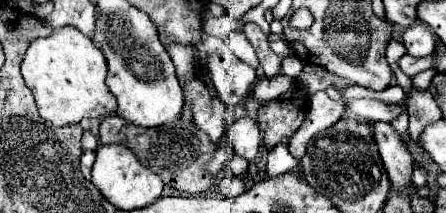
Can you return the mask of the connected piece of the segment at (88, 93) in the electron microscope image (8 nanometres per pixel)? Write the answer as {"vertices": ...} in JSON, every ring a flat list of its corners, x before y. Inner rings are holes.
{"vertices":[[71,25,57,27,51,35,33,39,21,63,21,75,35,97,39,115,53,125,79,123,85,117,105,117,115,111,115,95,111,95,105,83,105,55,99,53,99,47,95,47,91,39]]}

